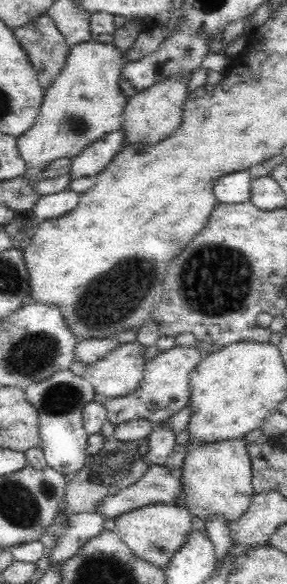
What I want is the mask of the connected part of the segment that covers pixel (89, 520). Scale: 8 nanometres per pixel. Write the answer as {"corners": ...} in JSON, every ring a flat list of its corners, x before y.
{"corners":[[97,512,73,513,51,553,50,564,65,564,67,559,77,555,89,539,97,537,103,531,105,521,104,516]]}

